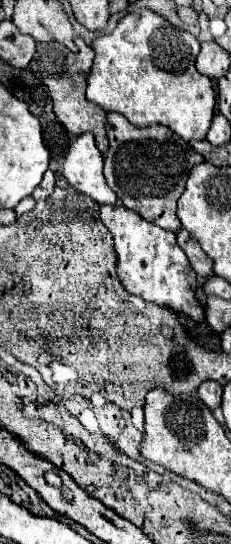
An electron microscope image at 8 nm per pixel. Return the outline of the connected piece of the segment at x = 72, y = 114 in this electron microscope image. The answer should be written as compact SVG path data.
M76 37L76 45L78 45L78 51L72 53L68 47L54 43L54 41L52 43L38 43L34 59L30 63L30 71L48 87L52 103L54 103L54 113L56 113L58 121L66 127L66 131L74 133L74 135L90 131L96 137L98 149L102 153L106 153L106 149L108 149L108 139L106 139L106 131L104 131L106 111L102 111L102 107L98 107L96 103L90 103L84 97L86 77L88 77L88 71L94 61L94 51L92 51L92 47L88 47L84 43L82 37Z

